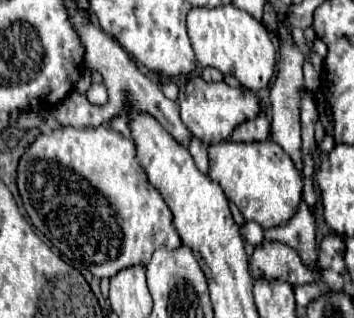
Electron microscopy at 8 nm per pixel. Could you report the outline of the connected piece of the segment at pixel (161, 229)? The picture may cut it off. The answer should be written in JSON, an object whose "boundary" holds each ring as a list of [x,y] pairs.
{"boundary":[[[62,126],[50,136],[38,136],[20,160],[18,190],[32,224],[60,250],[62,258],[78,270],[88,268],[98,278],[112,278],[128,266],[146,266],[152,252],[160,246],[180,246],[178,232],[172,226],[172,212],[138,164],[134,142],[110,126]]]}

